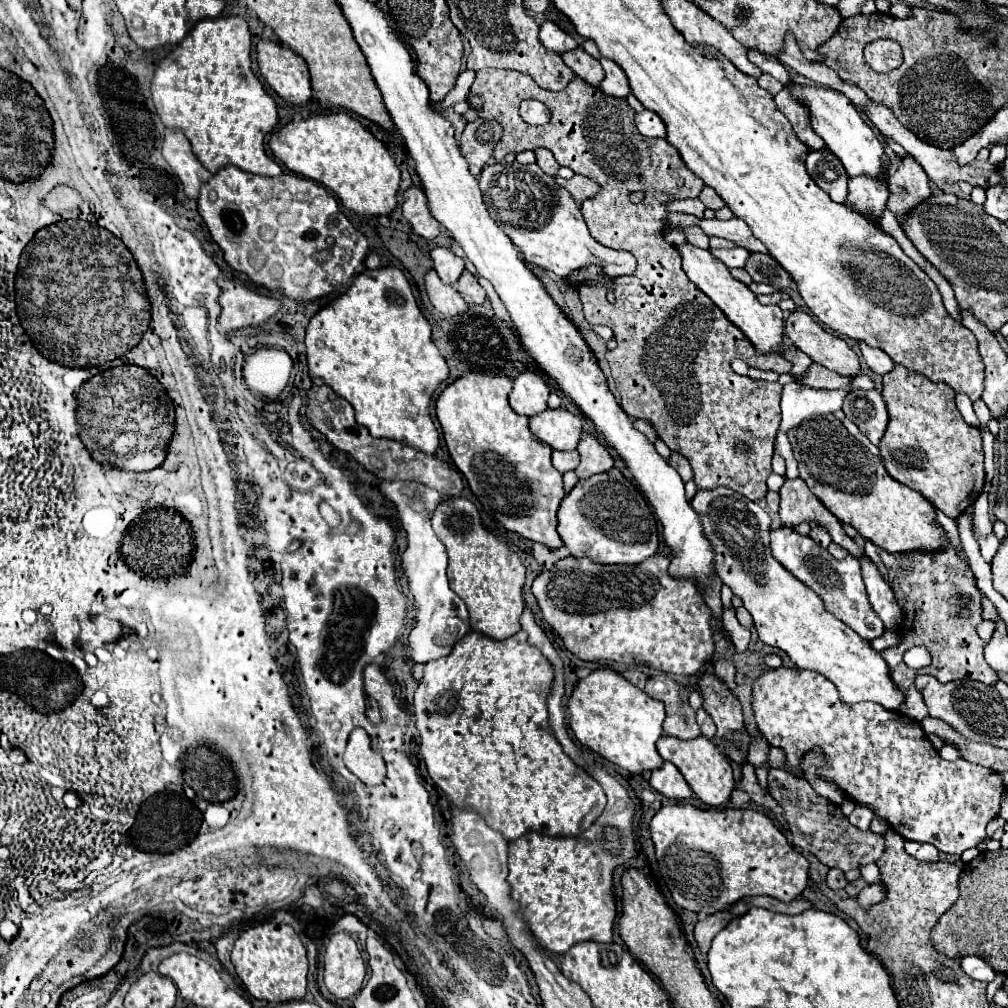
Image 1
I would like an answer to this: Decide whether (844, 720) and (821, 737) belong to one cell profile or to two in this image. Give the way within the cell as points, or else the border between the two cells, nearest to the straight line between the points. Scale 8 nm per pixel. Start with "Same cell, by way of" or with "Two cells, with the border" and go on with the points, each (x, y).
Same cell, by way of (832, 729)

